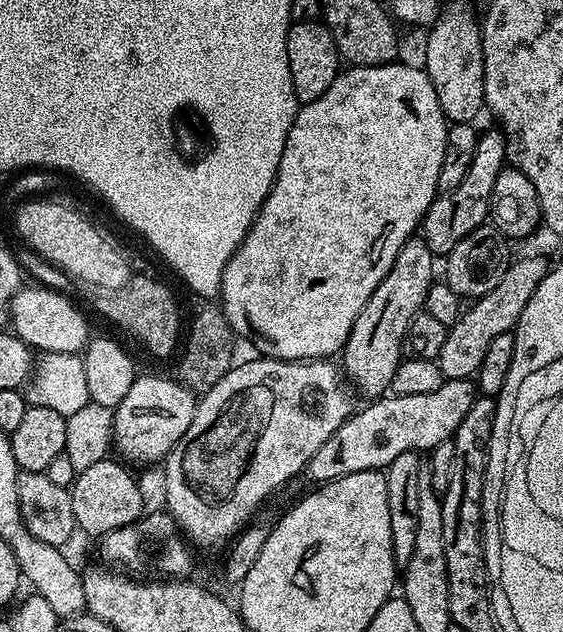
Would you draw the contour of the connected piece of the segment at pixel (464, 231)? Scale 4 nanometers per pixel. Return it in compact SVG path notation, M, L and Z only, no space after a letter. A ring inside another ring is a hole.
M498 128L487 131L484 129L477 140L473 161L469 163L469 172L465 172L461 184L457 184L453 192L436 196L431 207L425 212L421 223L421 237L432 254L450 254L453 248L457 248L457 244L461 244L461 240L465 240L465 236L469 236L469 232L488 221L493 184L497 184L497 176L501 176L507 165L507 141L503 131Z

